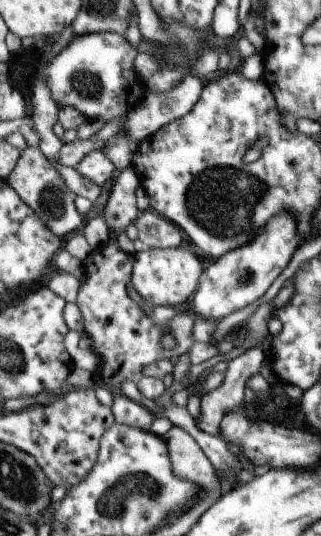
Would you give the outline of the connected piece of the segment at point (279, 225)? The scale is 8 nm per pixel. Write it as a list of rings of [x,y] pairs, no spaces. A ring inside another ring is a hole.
[[[284,210],[280,217],[269,221],[268,228],[256,239],[210,263],[193,296],[194,315],[200,314],[220,320],[241,307],[258,301],[282,275],[282,271],[290,265],[294,253],[301,245],[298,233],[300,231],[298,231],[297,219]]]

